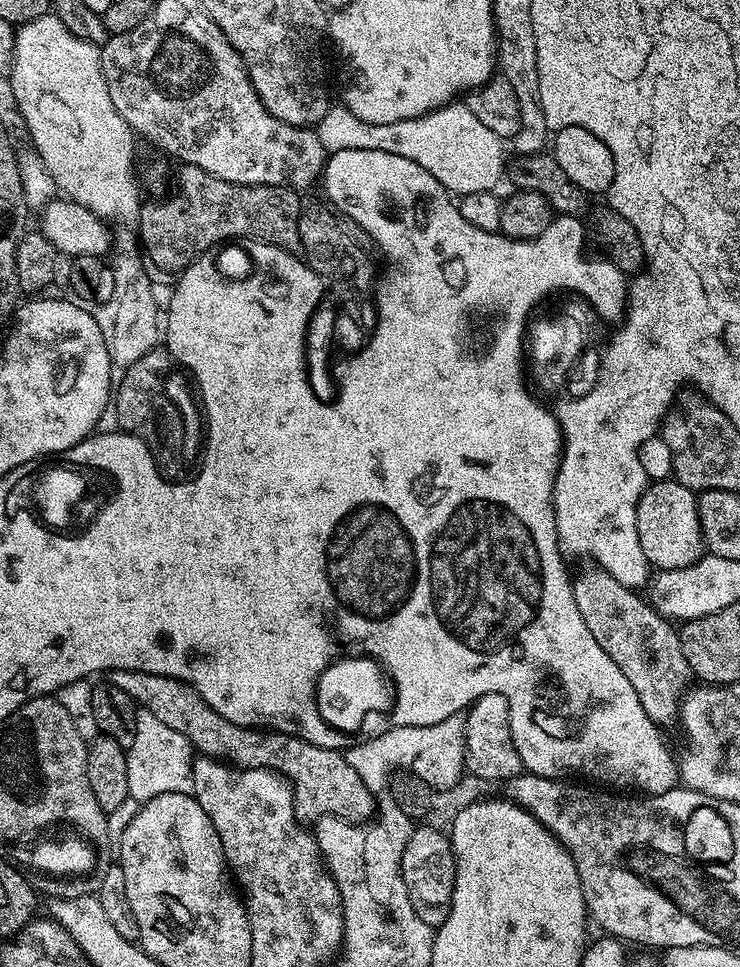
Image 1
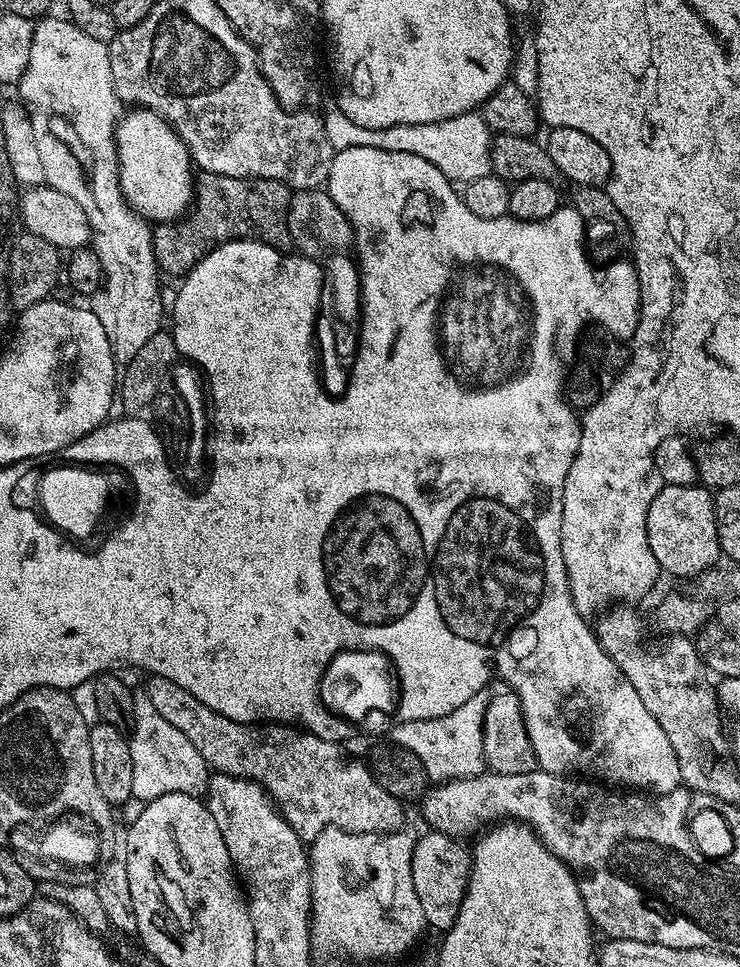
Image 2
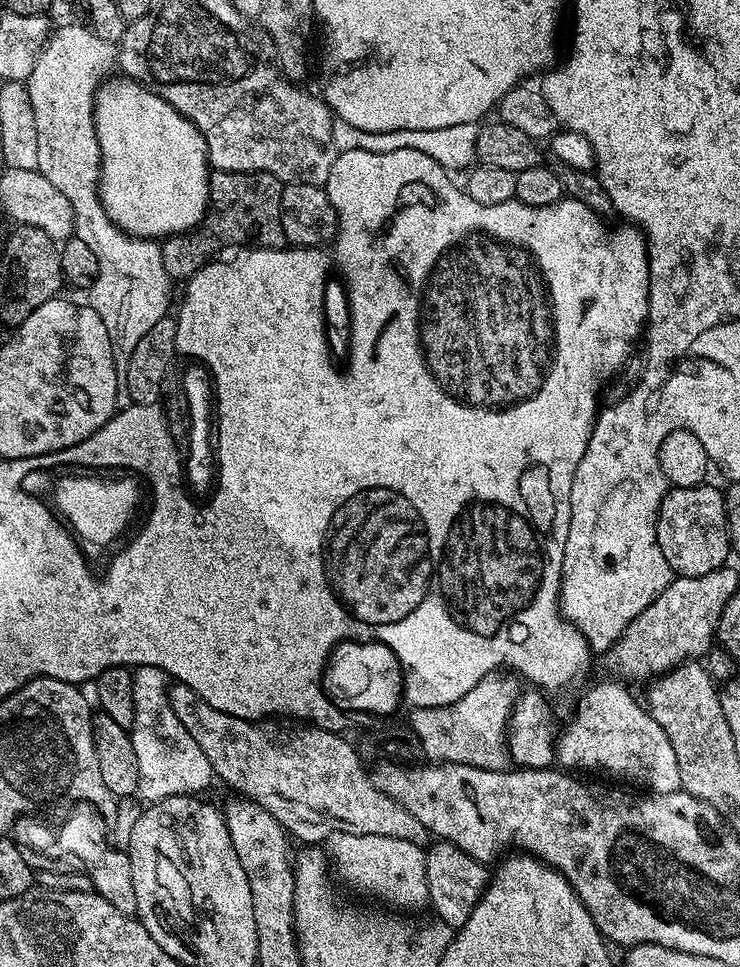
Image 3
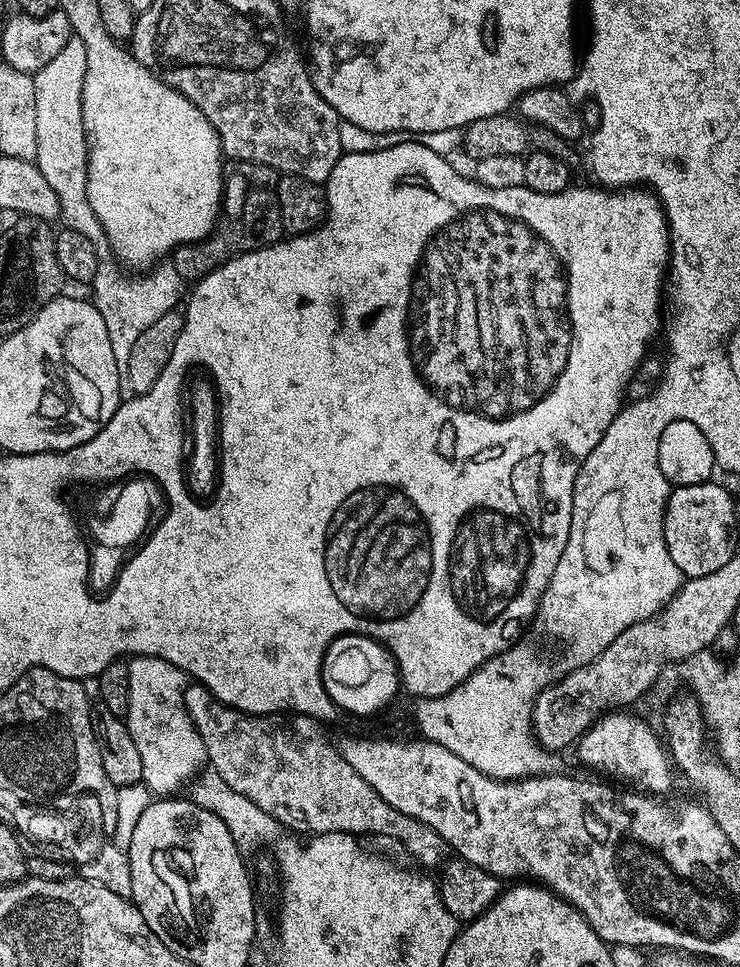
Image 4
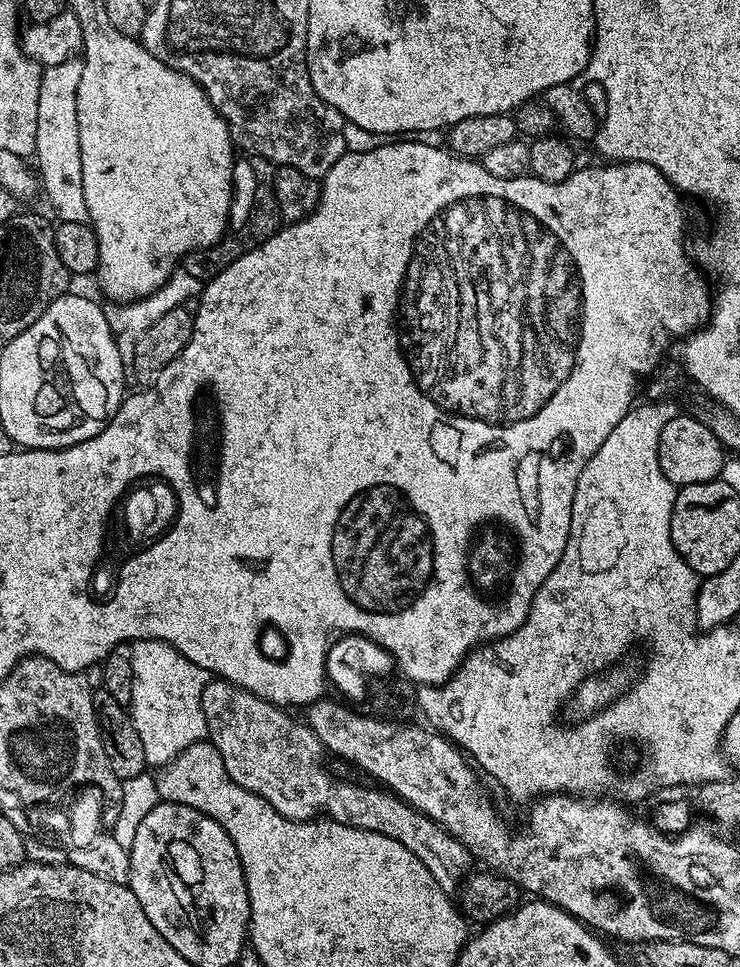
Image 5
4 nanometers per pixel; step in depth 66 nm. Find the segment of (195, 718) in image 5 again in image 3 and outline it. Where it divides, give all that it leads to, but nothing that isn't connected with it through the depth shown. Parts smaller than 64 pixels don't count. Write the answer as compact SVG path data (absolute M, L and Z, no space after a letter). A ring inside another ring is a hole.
M142 666L132 672L134 682L134 722L130 735L134 754L138 754L138 796L141 801L155 802L175 796L196 796L214 781L210 758L202 754L202 746L186 734L186 726L178 722L178 714L168 701L170 677L154 666Z

